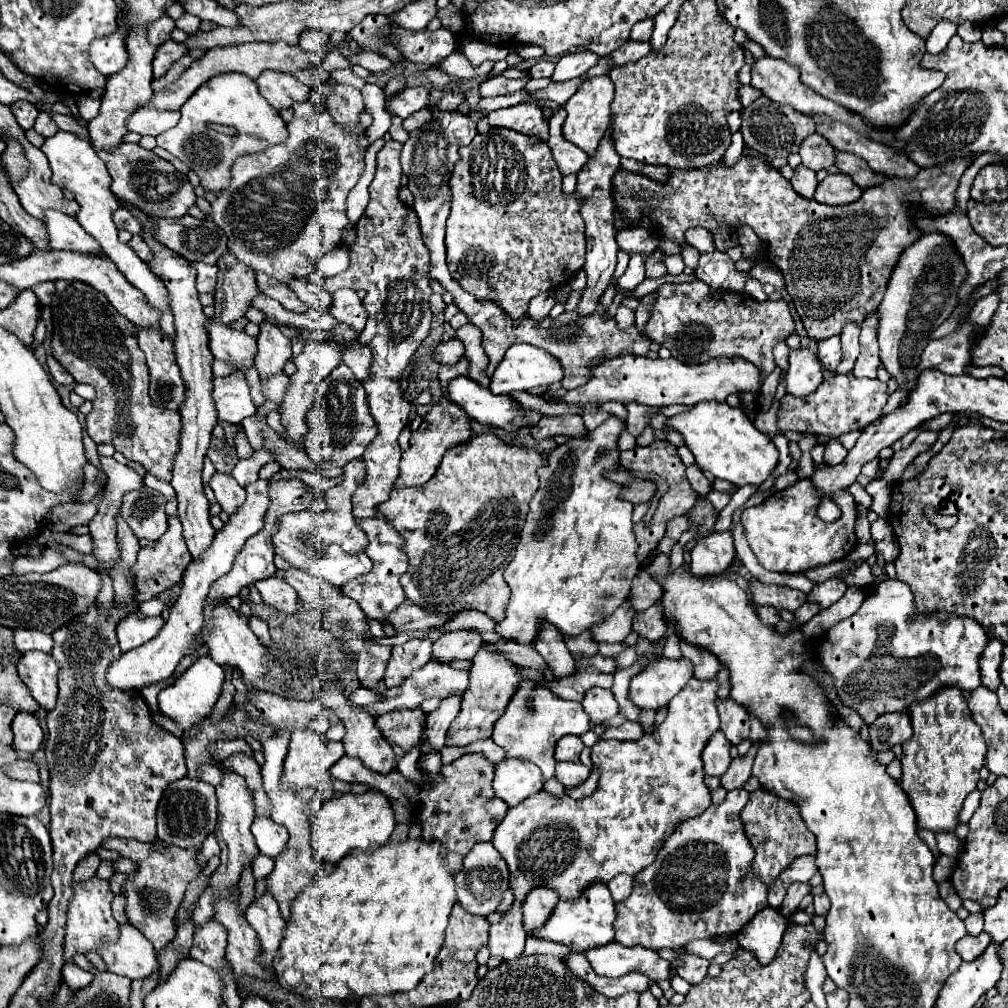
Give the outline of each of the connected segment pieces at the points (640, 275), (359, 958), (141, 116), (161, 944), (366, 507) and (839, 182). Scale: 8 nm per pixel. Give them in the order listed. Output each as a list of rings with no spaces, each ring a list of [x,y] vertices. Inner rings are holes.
[[[632,253],[630,255],[630,263],[628,269],[622,277],[618,277],[616,281],[616,289],[618,291],[626,291],[626,289],[634,289],[636,285],[640,285],[646,279],[646,271],[644,271],[644,255],[640,253]]]
[[[406,839],[404,843],[390,841],[382,847],[374,845],[366,851],[354,849],[330,875],[312,881],[292,903],[290,921],[274,957],[278,983],[312,1001],[342,1001],[352,995],[372,997],[410,991],[432,971],[454,903],[454,877],[448,873],[446,859],[440,855],[440,843]]]
[[[142,107],[128,119],[126,125],[130,131],[136,131],[140,135],[158,137],[158,133],[172,129],[178,123],[178,119],[180,119],[180,111],[160,111],[160,109]]]
[[[120,837],[104,839],[102,847],[136,863],[136,869],[128,873],[122,887],[122,893],[126,897],[126,917],[136,929],[140,929],[140,933],[144,933],[144,937],[148,937],[148,941],[152,941],[152,945],[156,945],[156,953],[160,953],[174,939],[174,917],[184,899],[184,891],[202,869],[196,859],[200,849],[176,849],[174,845],[164,845],[158,839],[152,843],[142,843],[136,839]]]
[[[386,139],[384,147],[378,151],[378,167],[374,181],[370,183],[370,203],[362,219],[356,223],[358,237],[350,247],[350,267],[340,275],[328,277],[322,285],[322,289],[328,293],[344,287],[366,291],[364,309],[368,311],[368,325],[358,339],[374,353],[372,375],[362,385],[368,393],[368,407],[378,425],[378,435],[364,451],[366,479],[352,495],[352,513],[356,521],[378,517],[376,505],[390,497],[392,481],[398,477],[398,435],[408,423],[412,405],[402,399],[400,381],[396,381],[396,377],[404,373],[410,357],[426,339],[432,323],[432,311],[428,307],[428,299],[432,295],[428,283],[430,253],[422,243],[416,211],[400,203],[398,197],[402,179],[400,151],[402,145],[394,139]]]
[[[844,173],[828,175],[814,193],[814,199],[824,205],[848,205],[860,199],[862,189]]]

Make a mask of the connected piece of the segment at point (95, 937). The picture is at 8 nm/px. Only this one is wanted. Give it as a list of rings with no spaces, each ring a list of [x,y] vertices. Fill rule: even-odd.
[[[92,877],[84,883],[74,883],[72,889],[74,889],[74,897],[70,899],[70,905],[68,905],[68,925],[66,925],[66,937],[64,937],[66,959],[74,959],[74,953],[96,951],[102,939],[114,941],[118,937],[118,923],[110,911],[110,903],[114,895],[108,887],[108,881]]]

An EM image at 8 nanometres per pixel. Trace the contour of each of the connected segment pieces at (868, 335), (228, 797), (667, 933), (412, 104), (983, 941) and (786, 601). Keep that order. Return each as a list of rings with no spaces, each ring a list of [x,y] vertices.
[[[874,313],[872,317],[868,317],[864,321],[862,331],[860,331],[862,351],[860,351],[860,357],[858,357],[858,361],[854,365],[854,371],[852,371],[852,375],[856,375],[856,377],[868,377],[868,379],[876,377],[876,371],[880,367],[876,327],[878,327],[878,315]]]
[[[224,773],[222,785],[216,787],[216,797],[218,797],[218,825],[216,825],[214,835],[216,835],[220,847],[222,847],[222,853],[220,853],[222,863],[210,875],[206,889],[202,891],[200,899],[196,901],[194,915],[192,915],[196,925],[204,925],[208,919],[214,917],[212,905],[216,903],[216,897],[220,897],[220,889],[236,889],[236,883],[240,881],[240,875],[242,875],[244,867],[248,863],[252,863],[252,859],[260,853],[256,849],[252,833],[250,833],[250,825],[254,821],[254,803],[252,803],[250,791],[246,787],[246,781],[236,773]]]
[[[734,789],[720,805],[710,805],[702,815],[682,821],[668,837],[656,861],[634,877],[632,895],[616,905],[618,917],[614,921],[616,941],[620,945],[642,945],[646,949],[680,949],[692,939],[710,939],[720,935],[736,935],[752,917],[768,907],[768,885],[760,877],[750,875],[750,863],[756,855],[744,835],[740,811],[748,801],[744,789]]]
[[[410,87],[410,89],[404,89],[396,95],[392,95],[390,99],[386,99],[386,111],[390,115],[398,115],[400,119],[406,119],[412,113],[416,113],[418,109],[426,107],[426,101],[428,101],[426,87]]]
[[[980,933],[978,937],[966,935],[956,943],[956,953],[962,957],[962,961],[974,961],[976,957],[980,957],[980,953],[984,953],[990,941],[992,937],[988,933]]]
[[[758,579],[748,581],[748,589],[752,593],[752,601],[756,607],[768,605],[768,607],[786,609],[786,611],[794,613],[806,601],[806,593],[802,593],[798,589],[790,589],[790,587],[782,587],[782,585],[768,585]]]

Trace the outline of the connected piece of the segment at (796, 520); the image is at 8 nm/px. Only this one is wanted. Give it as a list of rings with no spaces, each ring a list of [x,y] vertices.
[[[800,479],[796,485],[776,491],[764,503],[742,511],[742,525],[746,527],[750,549],[764,569],[778,573],[804,573],[806,569],[844,559],[854,551],[858,545],[854,535],[854,523],[858,517],[854,497],[848,491],[832,493],[832,499],[842,511],[840,519],[832,523],[818,519],[820,497],[822,493],[812,485],[810,479]]]

